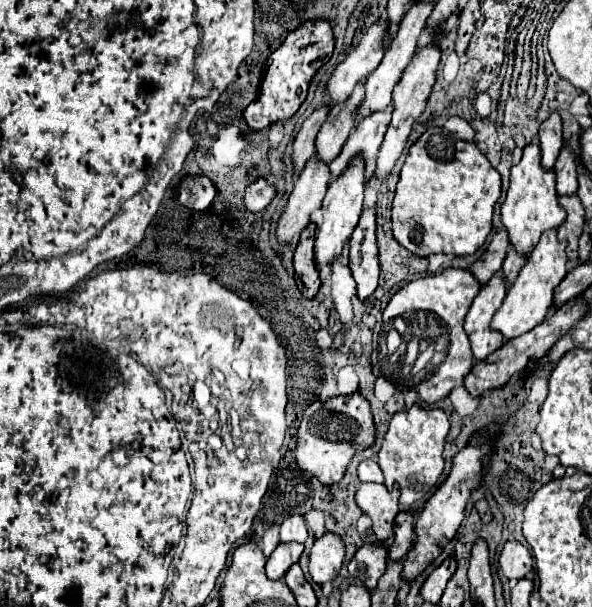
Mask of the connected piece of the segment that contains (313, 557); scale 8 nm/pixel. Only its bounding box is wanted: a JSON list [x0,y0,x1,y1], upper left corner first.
[309,532,345,584]

